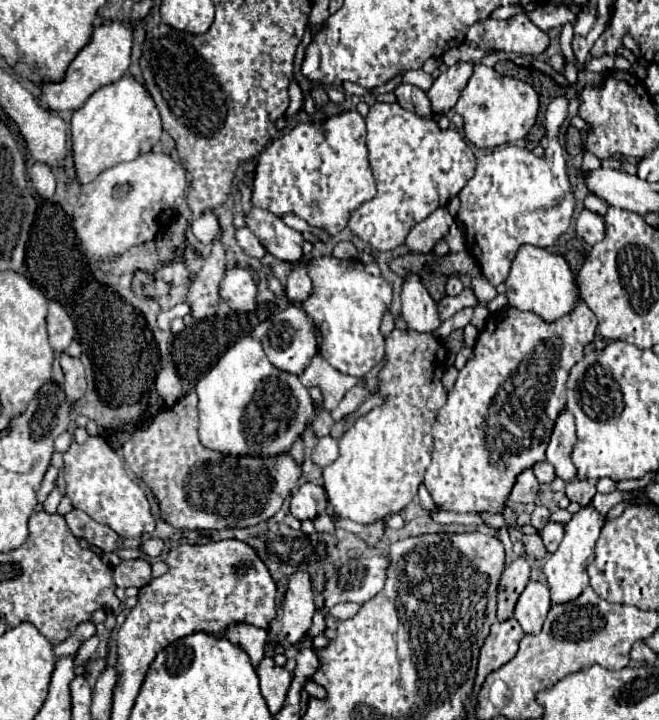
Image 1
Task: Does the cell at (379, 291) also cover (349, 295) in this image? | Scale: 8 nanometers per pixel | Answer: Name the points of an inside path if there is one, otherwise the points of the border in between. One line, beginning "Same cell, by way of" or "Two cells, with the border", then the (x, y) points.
Same cell, by way of (364, 291)

